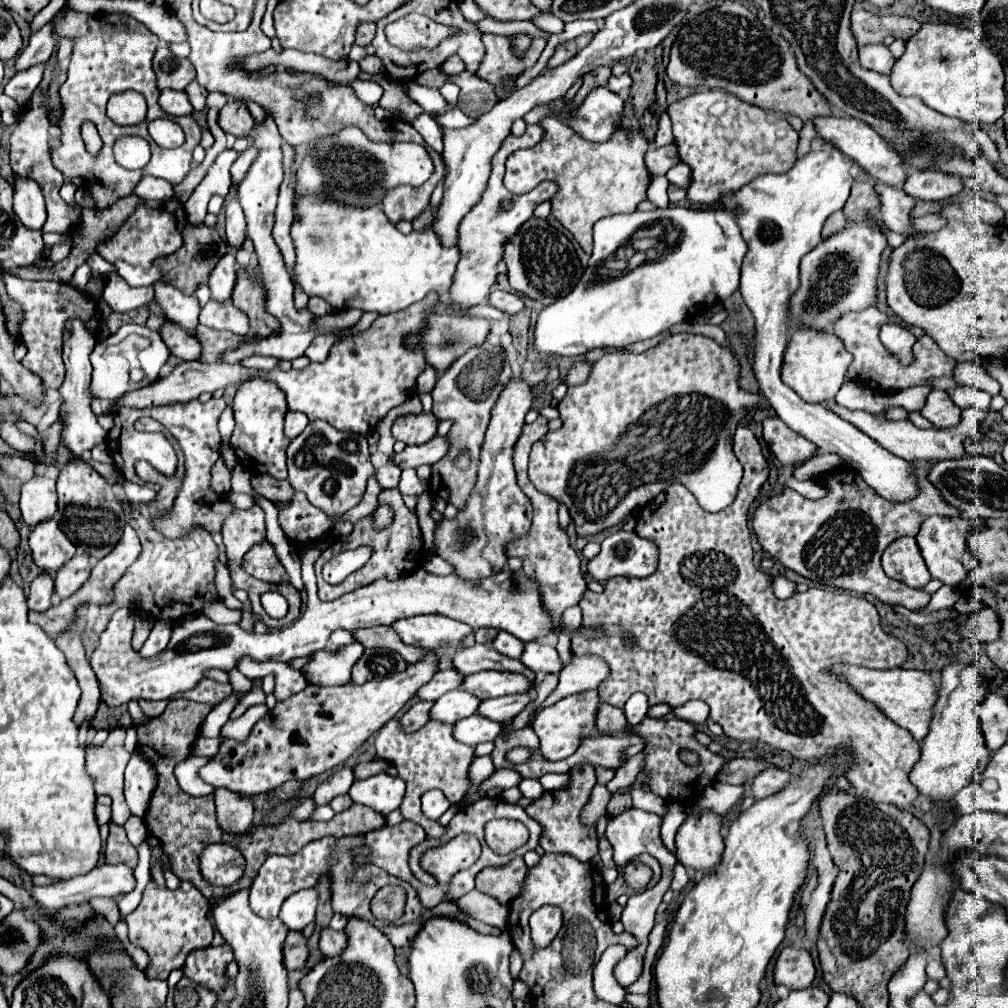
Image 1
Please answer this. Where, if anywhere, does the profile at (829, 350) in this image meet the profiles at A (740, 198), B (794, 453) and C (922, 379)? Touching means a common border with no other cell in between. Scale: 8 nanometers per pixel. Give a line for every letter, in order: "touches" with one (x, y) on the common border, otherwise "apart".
A: touches (788, 385)
B: apart
C: touches (847, 350)

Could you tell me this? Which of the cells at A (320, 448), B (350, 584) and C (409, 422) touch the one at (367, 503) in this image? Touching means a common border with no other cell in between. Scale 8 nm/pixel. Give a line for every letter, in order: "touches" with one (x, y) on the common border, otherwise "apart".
A: touches (360, 500)
B: touches (362, 517)
C: apart

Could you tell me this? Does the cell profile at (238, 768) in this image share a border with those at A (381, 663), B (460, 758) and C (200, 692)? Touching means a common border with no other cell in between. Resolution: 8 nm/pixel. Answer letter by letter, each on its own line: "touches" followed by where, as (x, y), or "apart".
A: touches (380, 678)
B: touches (386, 723)
C: apart

